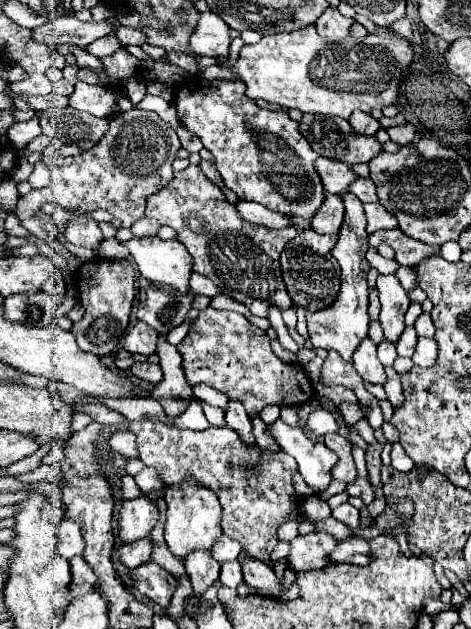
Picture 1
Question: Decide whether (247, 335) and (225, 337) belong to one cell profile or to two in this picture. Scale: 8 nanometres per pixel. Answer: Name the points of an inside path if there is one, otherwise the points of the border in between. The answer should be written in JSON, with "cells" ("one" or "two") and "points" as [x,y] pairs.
{"cells":"one","points":[[245,340]]}

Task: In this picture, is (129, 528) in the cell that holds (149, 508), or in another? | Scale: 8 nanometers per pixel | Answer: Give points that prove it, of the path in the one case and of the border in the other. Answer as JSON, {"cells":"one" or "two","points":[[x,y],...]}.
{"cells":"one","points":[[142,520]]}

